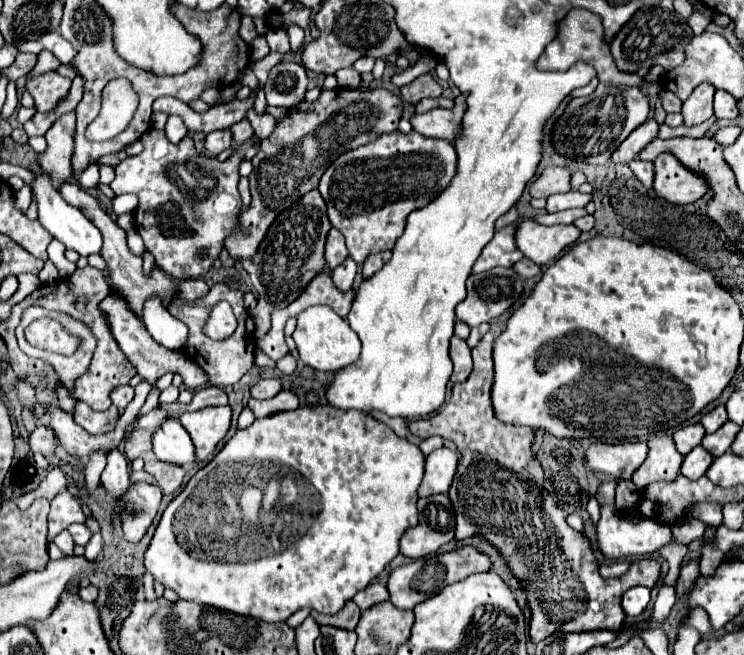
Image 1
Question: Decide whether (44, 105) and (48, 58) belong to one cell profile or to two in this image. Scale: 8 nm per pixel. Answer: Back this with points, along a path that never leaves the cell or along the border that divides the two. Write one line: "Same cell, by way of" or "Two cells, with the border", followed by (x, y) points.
Two cells, with the border (28, 80), (35, 79), (36, 77), (41, 77), (42, 75), (49, 73), (50, 71), (55, 71)

